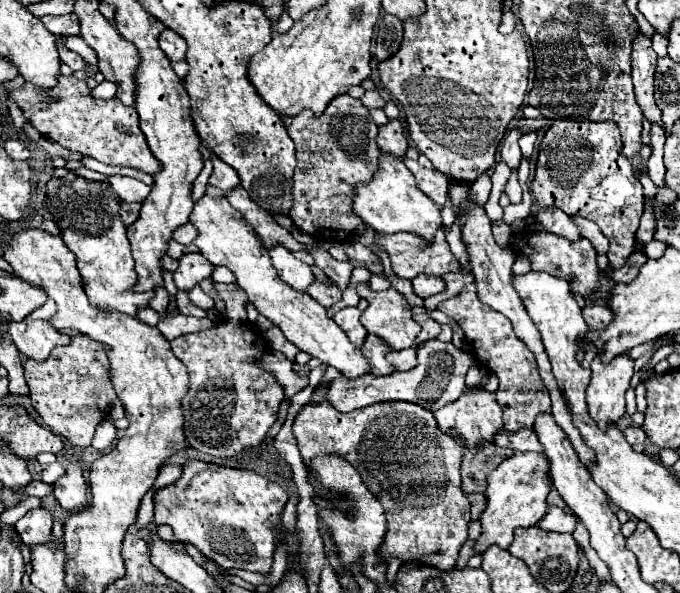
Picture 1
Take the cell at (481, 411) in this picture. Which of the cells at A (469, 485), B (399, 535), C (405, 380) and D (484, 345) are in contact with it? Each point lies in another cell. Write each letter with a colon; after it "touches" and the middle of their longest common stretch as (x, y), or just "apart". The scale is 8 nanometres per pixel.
A: touches (479, 449)
B: touches (447, 432)
C: touches (450, 402)
D: touches (501, 408)

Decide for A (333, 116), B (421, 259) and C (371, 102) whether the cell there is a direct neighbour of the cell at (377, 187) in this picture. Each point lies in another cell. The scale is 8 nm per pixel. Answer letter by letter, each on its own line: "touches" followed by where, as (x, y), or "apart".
A: touches (362, 184)
B: touches (412, 235)
C: apart

